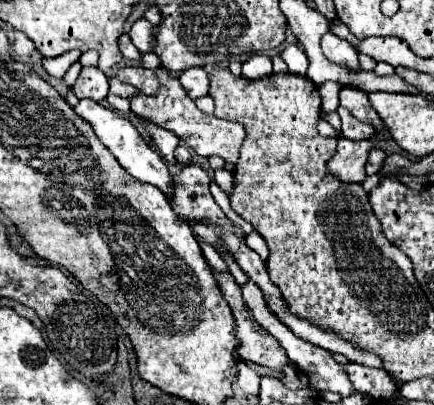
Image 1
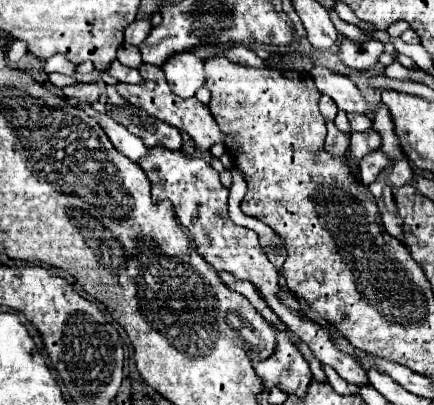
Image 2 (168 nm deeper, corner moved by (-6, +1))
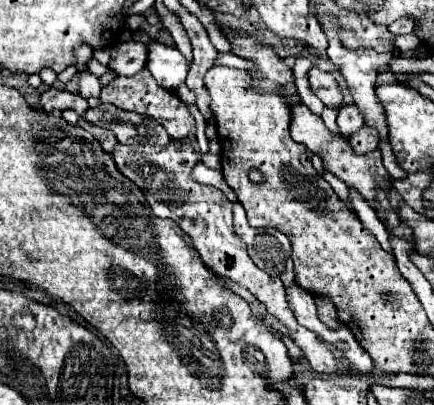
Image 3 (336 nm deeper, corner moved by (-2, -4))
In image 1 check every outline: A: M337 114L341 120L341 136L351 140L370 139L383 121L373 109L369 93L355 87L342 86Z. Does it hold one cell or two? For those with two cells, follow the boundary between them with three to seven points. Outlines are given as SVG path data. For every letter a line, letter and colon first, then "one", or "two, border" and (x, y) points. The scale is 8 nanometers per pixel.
A: two, border (340, 106), (347, 108), (359, 120), (368, 122), (376, 128)

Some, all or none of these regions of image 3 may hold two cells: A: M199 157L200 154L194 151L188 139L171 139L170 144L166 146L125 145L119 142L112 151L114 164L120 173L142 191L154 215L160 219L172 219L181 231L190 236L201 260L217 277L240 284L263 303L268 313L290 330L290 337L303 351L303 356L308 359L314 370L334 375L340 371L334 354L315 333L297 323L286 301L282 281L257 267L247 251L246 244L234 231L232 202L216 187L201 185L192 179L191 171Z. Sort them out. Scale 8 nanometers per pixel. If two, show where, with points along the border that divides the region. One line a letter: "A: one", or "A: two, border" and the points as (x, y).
A: one

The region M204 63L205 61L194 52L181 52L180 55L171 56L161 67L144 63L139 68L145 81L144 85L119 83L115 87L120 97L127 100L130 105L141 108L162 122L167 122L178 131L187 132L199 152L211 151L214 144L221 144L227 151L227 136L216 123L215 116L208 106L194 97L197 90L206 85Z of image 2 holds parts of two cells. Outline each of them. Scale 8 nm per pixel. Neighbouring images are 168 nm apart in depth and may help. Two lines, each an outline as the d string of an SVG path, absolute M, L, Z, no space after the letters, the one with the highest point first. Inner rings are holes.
M181 52L180 55L171 56L161 67L172 92L180 97L191 98L199 88L206 85L204 63L205 61L201 60L194 52Z
M144 63L139 68L139 71L144 78L145 84L119 83L115 87L120 97L127 100L130 105L141 108L148 115L156 117L162 122L167 122L167 124L178 129L178 131L187 132L190 135L191 142L199 152L211 151L214 144L221 144L226 151L228 150L226 144L227 136L221 131L220 126L216 123L215 116L212 115L208 106L205 106L195 97L184 98L172 92L162 67Z

